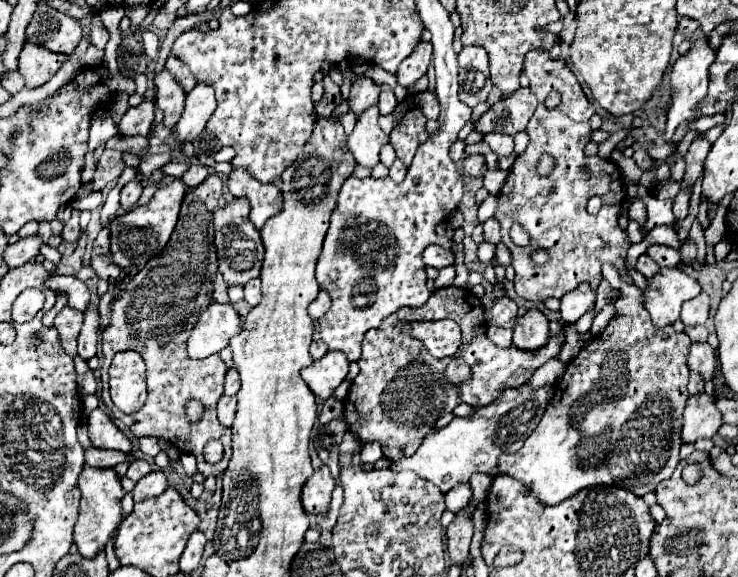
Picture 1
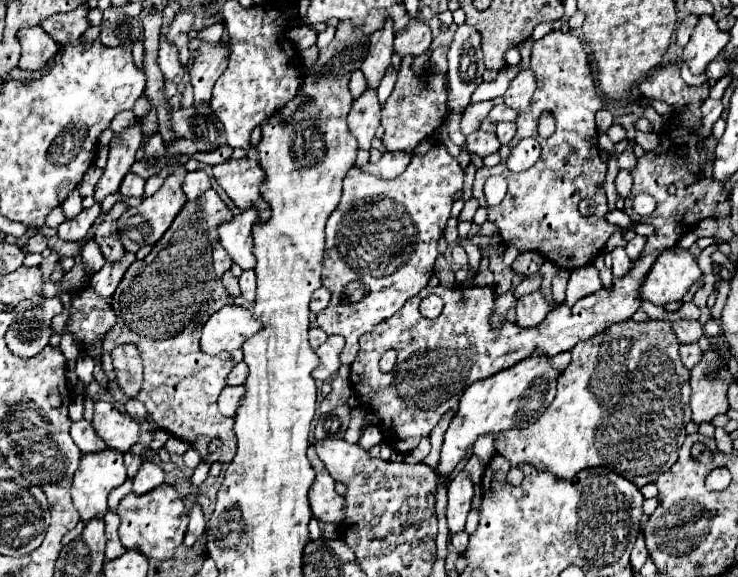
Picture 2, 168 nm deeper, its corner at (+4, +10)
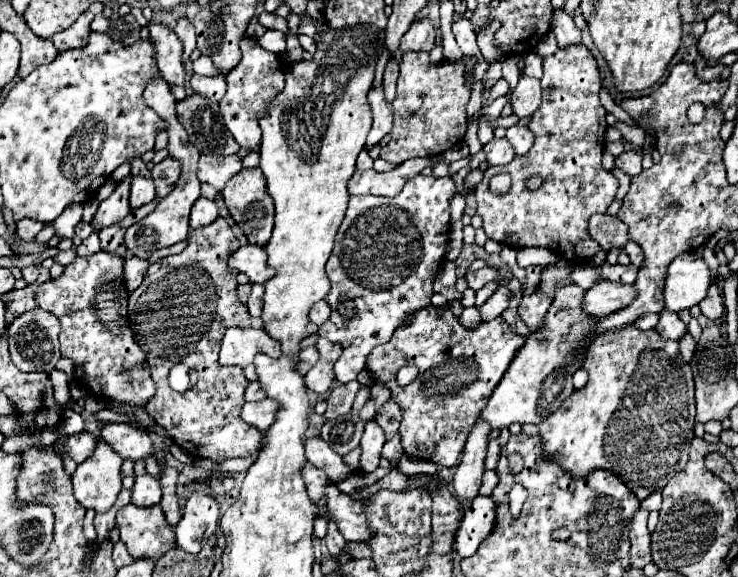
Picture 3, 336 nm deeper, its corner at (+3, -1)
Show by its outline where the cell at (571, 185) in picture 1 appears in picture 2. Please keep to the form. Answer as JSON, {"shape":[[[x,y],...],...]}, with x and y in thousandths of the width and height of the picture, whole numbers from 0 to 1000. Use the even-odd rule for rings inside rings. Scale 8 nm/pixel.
{"shape":[[[751,52],[724,73],[718,118],[726,125],[729,153],[721,166],[718,187],[702,198],[702,229],[696,243],[705,246],[707,239],[726,239],[734,253],[734,270],[718,295],[705,302],[686,295],[686,277],[680,270],[675,288],[648,291],[642,308],[642,343],[661,364],[661,381],[675,392],[683,426],[702,430],[705,437],[732,437],[745,454],[767,468],[780,468],[805,454],[805,447],[818,433],[824,412],[840,399],[818,381],[824,367],[818,340],[821,284],[813,277],[810,225],[805,211],[808,194],[818,187],[818,170],[808,159],[797,97],[799,87],[775,55],[764,59]],[[734,194],[745,194],[753,208],[753,229],[745,239],[734,239],[729,232],[729,208]],[[667,302],[678,302],[688,312],[688,333],[675,357],[661,360],[656,315]],[[791,343],[808,347],[810,360],[805,374],[786,374],[783,354]]]}

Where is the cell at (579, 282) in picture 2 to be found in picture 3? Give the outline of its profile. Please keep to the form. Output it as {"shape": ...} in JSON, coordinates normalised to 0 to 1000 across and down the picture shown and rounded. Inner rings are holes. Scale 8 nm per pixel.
{"shape":[[[812,487],[801,494],[790,511],[790,539],[798,546],[822,546],[836,532],[844,532],[858,515],[860,497],[833,487]]]}

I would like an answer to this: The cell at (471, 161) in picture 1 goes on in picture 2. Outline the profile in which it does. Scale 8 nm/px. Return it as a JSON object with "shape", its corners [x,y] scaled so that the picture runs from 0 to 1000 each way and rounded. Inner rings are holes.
{"shape":[[[642,229],[631,239],[631,250],[634,250],[634,263],[640,267],[648,267],[650,274],[661,270],[661,267],[669,267],[678,260],[678,243],[672,243],[672,232],[669,229]]]}

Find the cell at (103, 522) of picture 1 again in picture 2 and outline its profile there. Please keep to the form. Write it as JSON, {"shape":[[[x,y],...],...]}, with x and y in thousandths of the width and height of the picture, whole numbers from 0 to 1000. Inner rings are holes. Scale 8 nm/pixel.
{"shape":[[[144,776],[141,783],[125,783],[125,787],[114,787],[108,794],[108,808],[100,818],[100,839],[98,839],[98,867],[103,884],[108,887],[108,898],[114,905],[125,901],[125,898],[138,898],[146,887],[146,856],[171,835],[171,811],[165,801],[165,783],[157,783],[154,776]]]}

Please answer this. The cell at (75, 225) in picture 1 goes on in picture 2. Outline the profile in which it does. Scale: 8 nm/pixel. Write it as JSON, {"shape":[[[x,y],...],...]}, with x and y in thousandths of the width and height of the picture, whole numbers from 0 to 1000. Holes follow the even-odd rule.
{"shape":[[[98,329],[98,333],[92,336],[92,347],[87,347],[84,364],[87,364],[87,374],[89,374],[89,378],[100,378],[100,374],[111,364],[111,343],[108,343],[106,329]]]}

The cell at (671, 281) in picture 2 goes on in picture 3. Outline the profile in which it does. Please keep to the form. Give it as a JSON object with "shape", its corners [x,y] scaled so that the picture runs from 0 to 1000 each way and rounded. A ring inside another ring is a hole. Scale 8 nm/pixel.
{"shape":[[[923,438],[904,466],[901,536],[923,539],[944,529],[963,494],[963,470],[944,438]]]}

